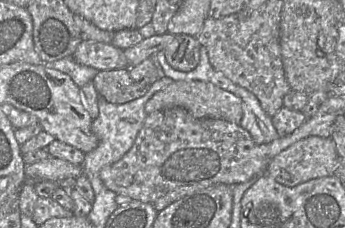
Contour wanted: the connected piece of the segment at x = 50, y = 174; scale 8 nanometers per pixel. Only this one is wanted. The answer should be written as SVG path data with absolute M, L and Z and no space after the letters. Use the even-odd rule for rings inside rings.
M50 156L45 160L26 165L26 180L75 180L83 173L83 164L73 164L66 160Z

